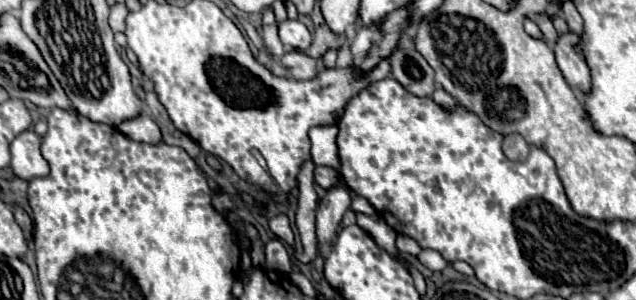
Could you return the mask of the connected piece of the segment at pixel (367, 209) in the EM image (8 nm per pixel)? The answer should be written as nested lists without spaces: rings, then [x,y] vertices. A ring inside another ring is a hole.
[[[353,196],[351,208],[353,208],[355,212],[363,212],[363,214],[369,214],[369,216],[375,214],[375,208],[373,208],[365,198],[361,198],[361,196]]]

